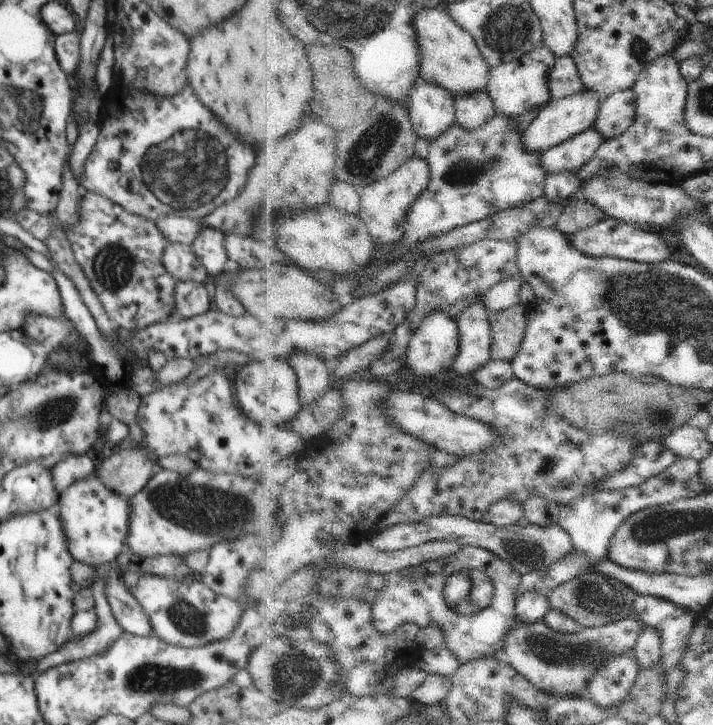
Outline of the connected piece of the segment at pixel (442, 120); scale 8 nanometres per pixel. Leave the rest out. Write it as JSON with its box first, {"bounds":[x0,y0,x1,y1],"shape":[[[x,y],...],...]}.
{"bounds":[410,80,457,143],"shape":[[[421,80],[413,90],[410,114],[416,134],[431,143],[457,123],[457,100],[447,88]]]}

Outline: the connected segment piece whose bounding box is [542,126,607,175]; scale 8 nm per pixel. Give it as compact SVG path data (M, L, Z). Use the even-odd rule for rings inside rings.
M594 126L547 152L542 157L542 164L550 175L565 172L579 174L593 161L598 149L606 141L607 138Z

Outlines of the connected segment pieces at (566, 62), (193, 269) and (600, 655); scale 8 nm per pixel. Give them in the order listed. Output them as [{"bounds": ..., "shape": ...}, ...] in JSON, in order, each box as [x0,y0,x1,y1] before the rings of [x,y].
[{"bounds":[551,57,590,99],"shape":[[[562,57],[551,74],[551,93],[554,99],[579,95],[590,90],[582,78],[576,59]]]},{"bounds":[162,242,208,285],"shape":[[[169,242],[164,249],[162,262],[178,282],[192,280],[202,285],[208,279],[207,270],[191,246]]]},{"bounds":[499,616,645,699],"shape":[[[637,616],[601,627],[582,628],[576,634],[555,631],[545,620],[534,625],[516,623],[507,645],[499,652],[499,658],[517,667],[520,674],[529,678],[543,693],[581,699],[587,697],[595,675],[615,657],[635,654],[645,629],[645,624]]]}]

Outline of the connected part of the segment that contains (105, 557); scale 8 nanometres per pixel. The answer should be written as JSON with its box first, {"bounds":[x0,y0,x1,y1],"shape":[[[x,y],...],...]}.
{"bounds":[56,472,132,568],"shape":[[[95,472],[61,492],[56,508],[73,560],[97,568],[106,562],[113,562],[119,556],[126,544],[132,508],[128,499],[111,491]]]}

